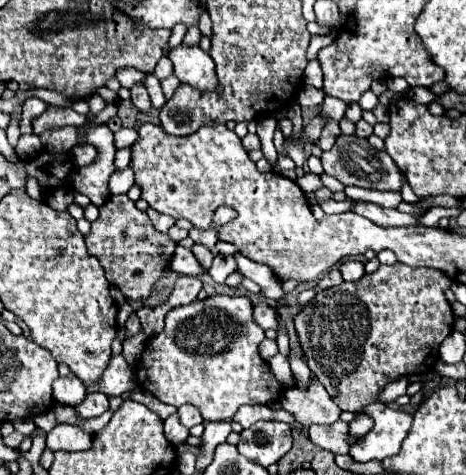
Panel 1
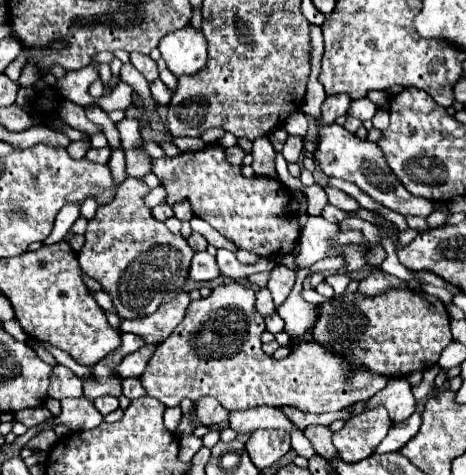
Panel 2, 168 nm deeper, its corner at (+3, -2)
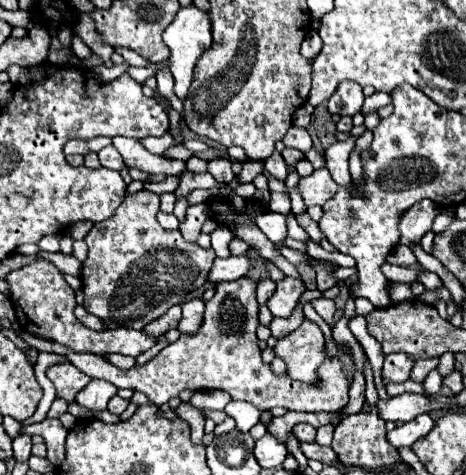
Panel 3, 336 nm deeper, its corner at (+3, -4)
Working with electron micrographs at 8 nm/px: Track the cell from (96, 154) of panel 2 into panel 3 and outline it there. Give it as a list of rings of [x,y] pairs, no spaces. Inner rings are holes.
[[[108,146],[108,148],[100,150],[100,152],[98,152],[98,158],[100,158],[100,164],[102,164],[104,168],[116,170],[116,172],[120,172],[120,170],[126,166],[124,158],[120,156],[120,152],[118,152],[114,146]]]

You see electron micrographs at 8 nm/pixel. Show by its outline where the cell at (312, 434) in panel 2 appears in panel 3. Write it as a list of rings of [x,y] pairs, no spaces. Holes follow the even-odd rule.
[[[296,424],[296,426],[294,426],[294,436],[296,436],[300,442],[314,442],[316,428],[312,428],[310,424]]]

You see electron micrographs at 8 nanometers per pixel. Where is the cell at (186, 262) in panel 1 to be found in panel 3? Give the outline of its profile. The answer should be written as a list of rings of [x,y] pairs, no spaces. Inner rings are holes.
[[[248,254],[240,256],[228,256],[228,258],[216,258],[212,272],[208,274],[210,282],[222,282],[222,280],[236,280],[246,276],[246,272],[252,268],[252,258]]]

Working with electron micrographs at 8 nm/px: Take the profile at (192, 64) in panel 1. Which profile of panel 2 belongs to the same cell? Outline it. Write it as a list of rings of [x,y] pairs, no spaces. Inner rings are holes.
[[[194,28],[176,30],[160,40],[160,52],[170,72],[178,78],[182,74],[198,74],[206,66],[206,40]]]

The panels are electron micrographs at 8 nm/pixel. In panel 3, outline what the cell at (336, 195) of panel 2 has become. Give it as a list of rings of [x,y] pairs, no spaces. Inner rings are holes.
[[[326,168],[312,172],[308,178],[300,178],[298,182],[298,192],[304,200],[306,206],[322,206],[336,194],[338,184],[332,180],[330,172]]]

